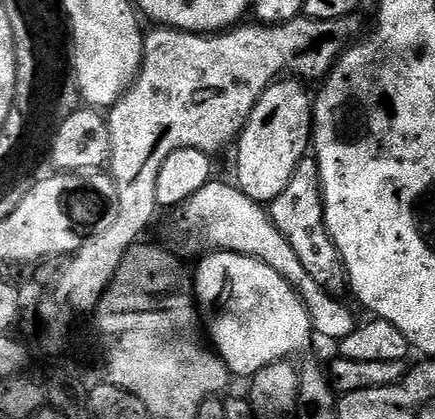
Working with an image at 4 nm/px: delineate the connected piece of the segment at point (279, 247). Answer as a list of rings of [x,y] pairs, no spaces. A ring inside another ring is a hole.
[[[219,178],[211,179],[209,184],[205,184],[200,190],[196,190],[196,194],[192,194],[192,198],[188,198],[180,205],[179,208],[173,209],[170,225],[166,228],[166,240],[169,251],[179,258],[185,256],[201,257],[207,252],[215,250],[219,252],[239,252],[244,258],[259,260],[268,266],[272,266],[272,270],[276,270],[276,274],[280,274],[280,278],[284,278],[289,282],[291,289],[297,292],[299,300],[306,308],[306,314],[310,317],[310,326],[315,333],[318,332],[326,340],[337,342],[348,338],[348,334],[352,334],[352,330],[356,330],[359,326],[359,317],[356,318],[344,305],[338,301],[337,295],[331,294],[325,288],[320,286],[320,282],[316,282],[316,278],[312,278],[312,274],[308,274],[308,270],[304,270],[300,258],[296,255],[296,250],[292,250],[292,246],[288,243],[288,238],[284,238],[284,234],[280,234],[280,230],[272,222],[269,211],[263,205],[257,204],[252,198],[248,198],[248,194],[244,194],[233,183],[225,184]]]

